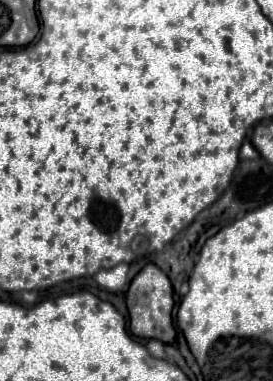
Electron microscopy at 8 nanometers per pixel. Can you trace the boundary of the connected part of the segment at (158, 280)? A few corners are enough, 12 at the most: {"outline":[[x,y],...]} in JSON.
{"outline":[[147,263],[127,289],[129,331],[173,343],[173,287]]}

